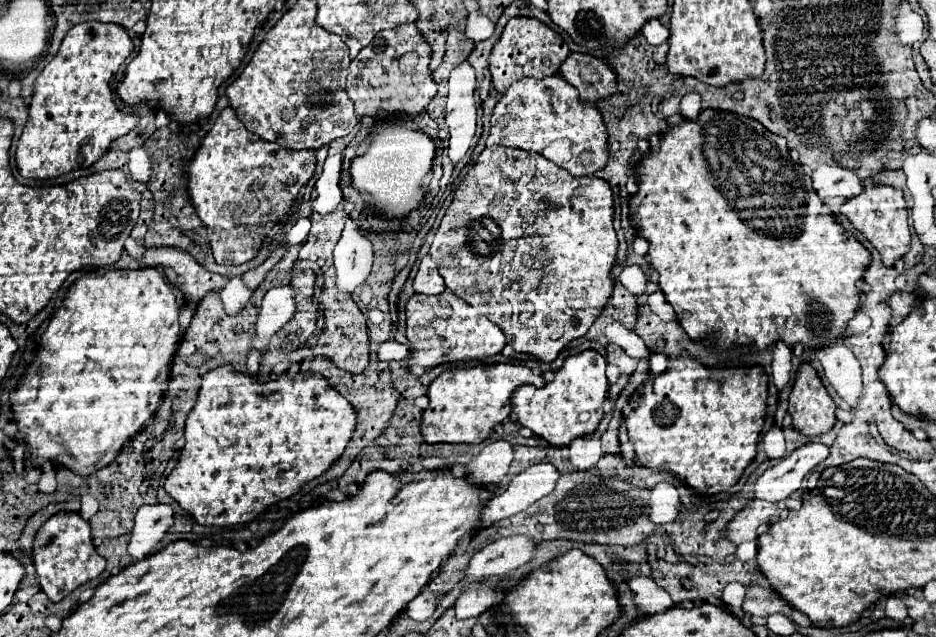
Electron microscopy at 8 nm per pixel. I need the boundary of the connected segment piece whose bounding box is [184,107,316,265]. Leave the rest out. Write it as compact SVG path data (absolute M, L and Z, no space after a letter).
M226 107L216 119L214 127L202 139L202 145L196 149L194 157L184 163L186 179L188 179L188 197L192 197L192 205L206 225L210 247L214 259L220 265L240 265L250 261L270 229L290 211L298 191L308 183L316 167L314 151L292 151L284 149L276 143L268 143L258 135L250 133L236 117L232 107Z

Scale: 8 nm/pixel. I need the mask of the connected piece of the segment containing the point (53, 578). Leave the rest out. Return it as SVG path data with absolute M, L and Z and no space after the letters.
M60 511L60 513L52 515L40 527L40 531L36 533L36 539L34 539L32 559L34 559L40 589L54 603L62 601L76 587L96 579L106 567L106 559L100 557L94 549L94 543L90 537L90 523L84 521L78 513L68 513L68 511Z

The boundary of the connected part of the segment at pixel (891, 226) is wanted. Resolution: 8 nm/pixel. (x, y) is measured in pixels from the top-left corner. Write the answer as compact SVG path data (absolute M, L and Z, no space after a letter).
M876 185L876 187L864 187L864 191L852 199L848 199L840 213L850 219L850 223L876 247L876 251L882 255L882 263L886 267L894 265L896 259L904 257L904 253L910 247L910 231L908 231L908 213L906 213L906 201L902 197L900 189L888 187L888 185Z

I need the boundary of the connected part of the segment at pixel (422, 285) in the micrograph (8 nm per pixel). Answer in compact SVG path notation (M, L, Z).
M426 255L420 261L418 273L414 277L414 291L416 293L426 293L426 295L438 295L446 291L444 279L440 277L440 271L436 269L436 263L432 261L430 255Z

